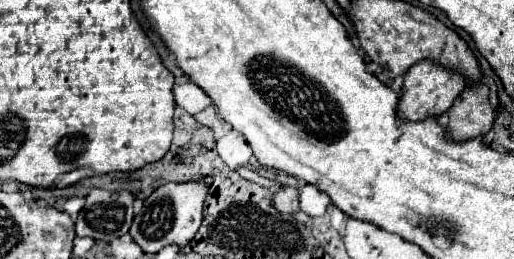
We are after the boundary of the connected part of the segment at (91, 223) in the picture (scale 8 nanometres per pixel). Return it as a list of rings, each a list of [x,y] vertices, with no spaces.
[[[92,188],[86,196],[86,206],[76,218],[76,234],[102,242],[120,238],[132,224],[132,202],[134,194],[128,190],[110,194],[102,188]]]

